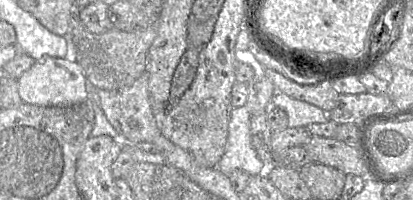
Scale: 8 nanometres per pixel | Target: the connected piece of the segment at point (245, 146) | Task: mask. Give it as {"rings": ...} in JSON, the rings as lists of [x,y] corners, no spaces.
{"rings":[[[246,106],[231,110],[225,153],[217,165],[228,177],[235,170],[244,170],[252,176],[266,173],[266,163],[259,158],[251,143],[250,117]]]}

